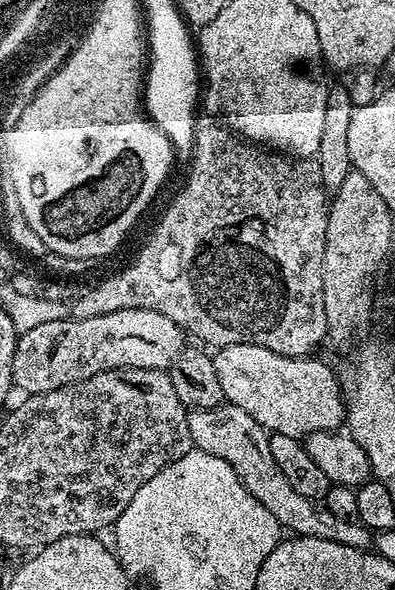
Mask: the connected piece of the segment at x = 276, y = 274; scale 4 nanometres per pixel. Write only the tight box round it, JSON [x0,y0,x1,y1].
[72,119,329,357]

